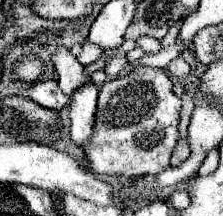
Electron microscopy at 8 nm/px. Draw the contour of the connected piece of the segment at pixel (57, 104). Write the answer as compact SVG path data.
M45 79L45 81L37 81L27 95L31 95L31 99L35 103L41 103L45 109L53 109L59 111L69 103L69 97L61 91L59 83L55 79Z

